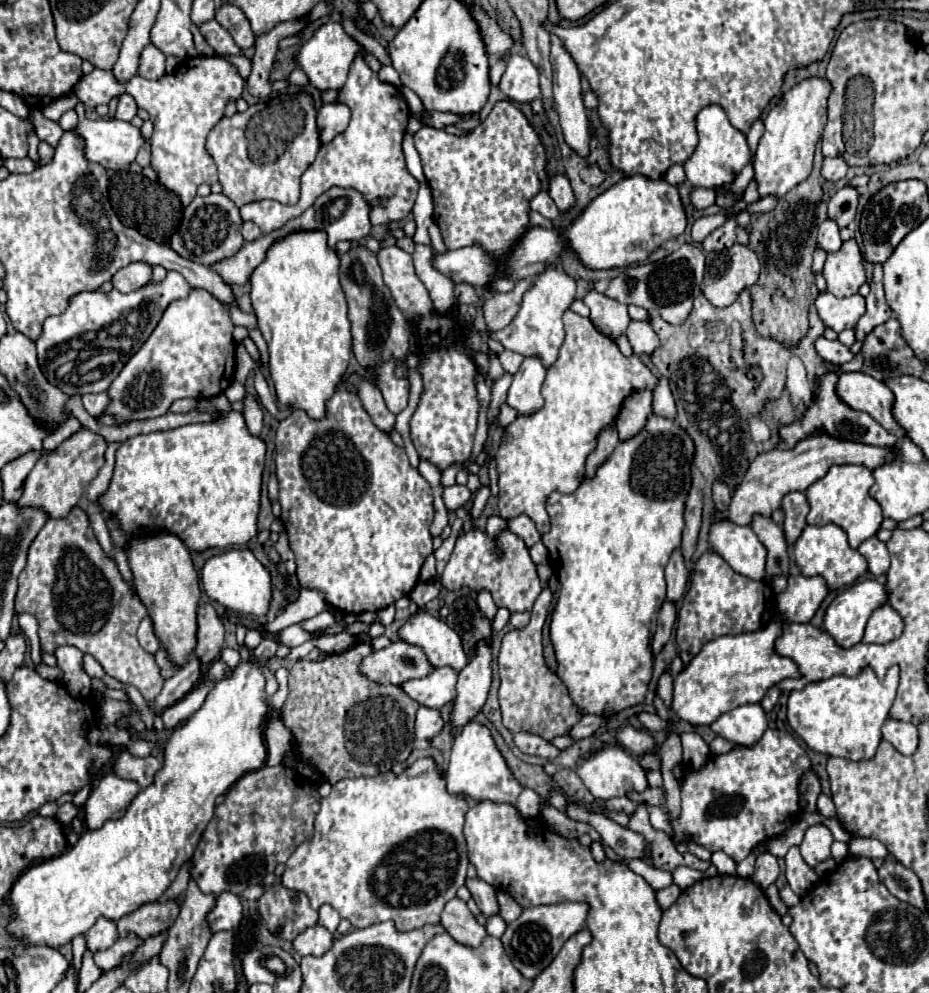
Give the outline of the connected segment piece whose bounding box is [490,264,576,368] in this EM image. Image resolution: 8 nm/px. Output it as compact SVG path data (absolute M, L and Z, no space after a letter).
M548 264L544 268L544 272L534 276L532 282L534 284L524 294L522 308L518 308L518 314L514 316L514 320L506 328L502 328L500 332L494 332L490 336L496 338L498 342L502 342L502 346L506 350L520 352L524 356L540 356L544 366L548 368L554 364L560 344L564 342L562 314L576 298L576 280L572 276L568 276L564 272L564 268L560 268L558 264Z

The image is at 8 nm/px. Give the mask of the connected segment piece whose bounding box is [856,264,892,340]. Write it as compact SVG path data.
M882 264L874 266L874 278L870 282L870 288L872 292L866 298L866 314L856 324L856 340L862 340L872 328L892 318L892 308L886 300L884 284L882 284Z

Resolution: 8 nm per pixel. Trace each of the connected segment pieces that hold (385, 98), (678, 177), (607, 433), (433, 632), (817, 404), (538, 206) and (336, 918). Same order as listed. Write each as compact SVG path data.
M362 58L354 60L348 74L348 82L342 88L340 100L346 102L352 110L350 124L340 136L320 148L314 164L302 174L300 200L290 208L282 208L282 204L274 200L248 202L240 206L242 220L252 220L264 234L268 234L272 230L282 228L288 220L298 218L308 206L314 204L320 194L324 194L332 186L360 190L364 198L372 204L372 224L400 220L412 210L420 184L408 172L402 154L402 138L410 118L406 100L402 98L402 94L398 94L398 88L380 82L376 72L372 72Z
M674 164L666 172L664 179L673 186L678 187L686 180L684 168L681 164Z
M608 424L596 438L596 448L594 452L586 458L586 476L592 476L592 472L596 472L596 468L614 452L616 444L620 442L618 432L616 432L616 424Z
M420 612L400 628L400 638L424 650L428 662L436 668L452 666L456 670L468 664L460 636L440 618Z
M828 372L828 374L824 374L824 376L820 376L816 380L820 384L818 396L812 400L812 404L804 412L802 420L798 420L798 422L794 422L790 426L782 426L780 428L780 436L782 436L784 444L788 448L792 448L804 436L816 432L818 428L824 428L830 436L836 436L836 438L842 438L842 440L856 440L856 442L876 444L876 446L894 446L900 440L898 436L894 436L882 424L878 424L876 420L872 420L868 414L864 414L864 412L852 412L852 408L848 408L842 400L836 400L836 380L838 380L836 372Z
M542 190L542 192L532 200L532 210L540 212L540 214L542 214L544 218L548 218L548 220L556 220L556 218L560 216L554 200L550 198L550 194L548 194L546 190Z
M324 904L324 906L320 908L320 918L318 918L318 924L320 924L320 926L324 926L324 928L328 928L330 932L334 932L334 930L338 928L338 924L340 924L340 914L338 914L332 906Z

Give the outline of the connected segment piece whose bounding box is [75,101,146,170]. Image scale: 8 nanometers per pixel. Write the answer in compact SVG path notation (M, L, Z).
M79 101L75 107L75 111L78 115L78 132L80 136L84 136L86 140L86 156L88 160L104 166L104 168L110 168L110 170L120 170L120 168L126 168L134 162L138 150L146 144L146 138L142 136L142 130L132 126L130 122L124 122L124 120L108 120L108 118L98 118L98 120L88 120L85 116L85 107Z

